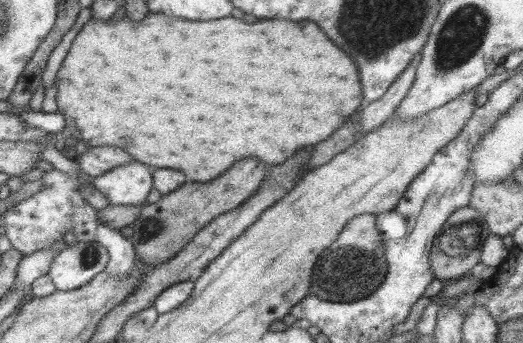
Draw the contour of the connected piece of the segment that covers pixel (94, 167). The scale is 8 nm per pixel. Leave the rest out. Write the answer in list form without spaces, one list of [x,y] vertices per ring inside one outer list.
[[[110,146],[90,147],[80,155],[74,155],[80,165],[81,172],[90,177],[100,176],[121,164],[134,162],[132,156],[128,156],[120,148],[110,148]]]

